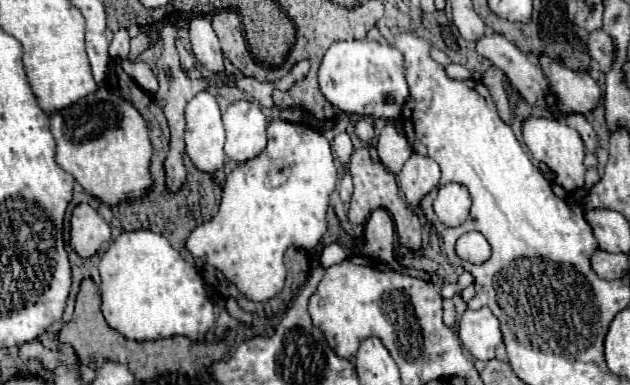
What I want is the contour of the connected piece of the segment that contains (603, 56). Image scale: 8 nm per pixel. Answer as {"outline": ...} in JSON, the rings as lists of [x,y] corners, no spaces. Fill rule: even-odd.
{"outline":[[[596,29],[592,33],[588,33],[588,53],[590,57],[598,63],[600,71],[606,73],[612,65],[614,59],[614,51],[612,51],[612,39],[608,39],[608,35],[604,35],[602,29]]]}

